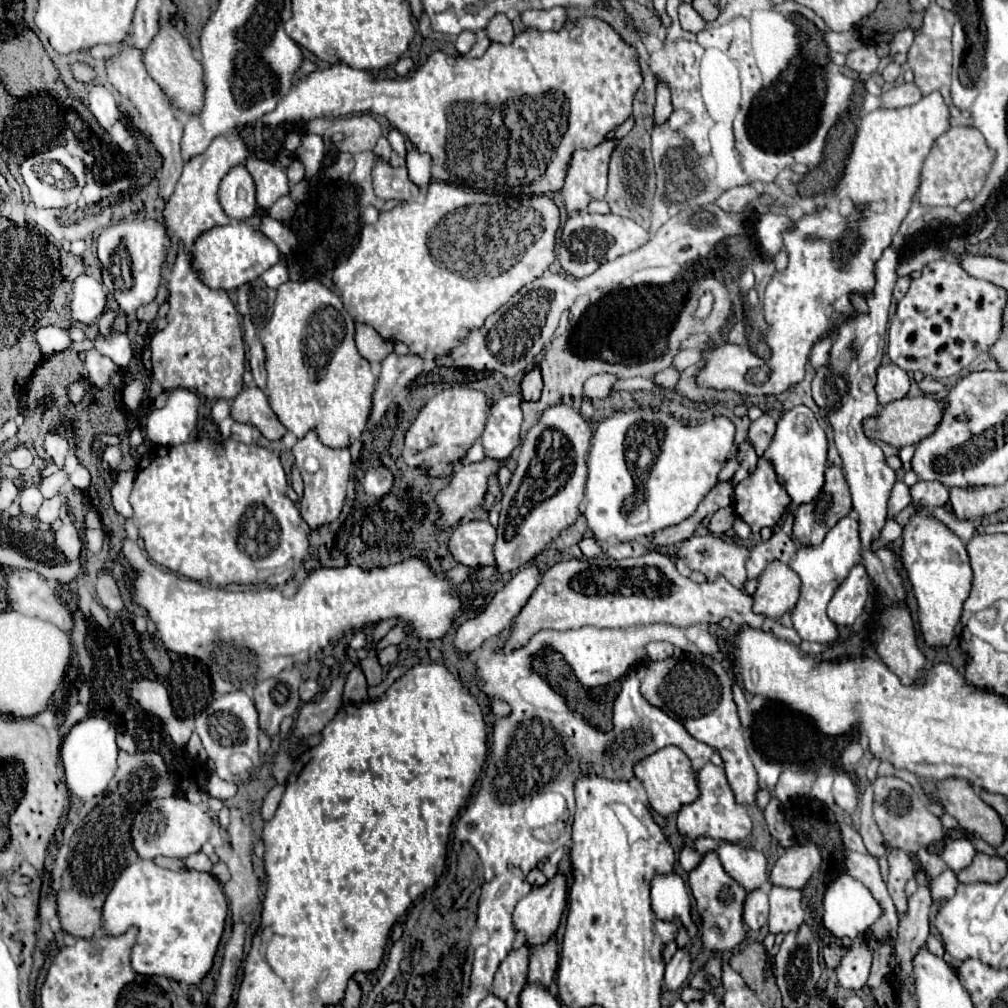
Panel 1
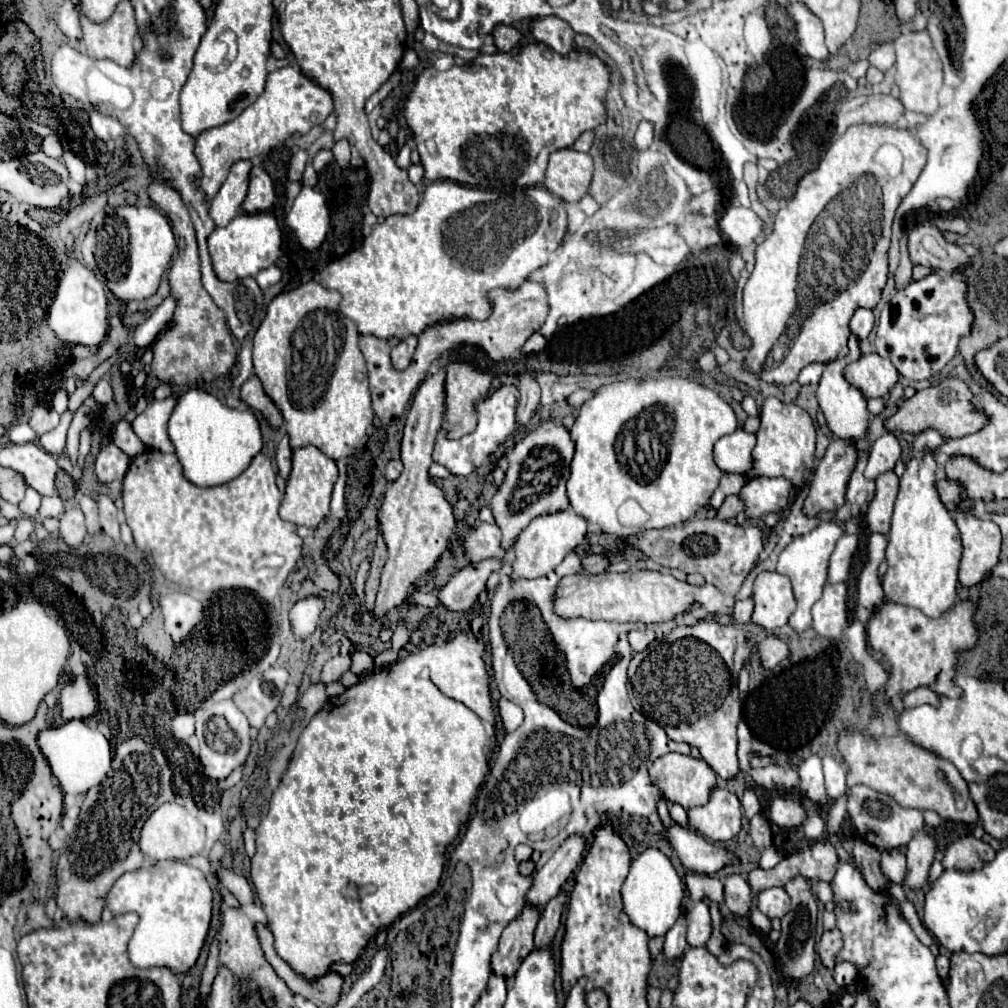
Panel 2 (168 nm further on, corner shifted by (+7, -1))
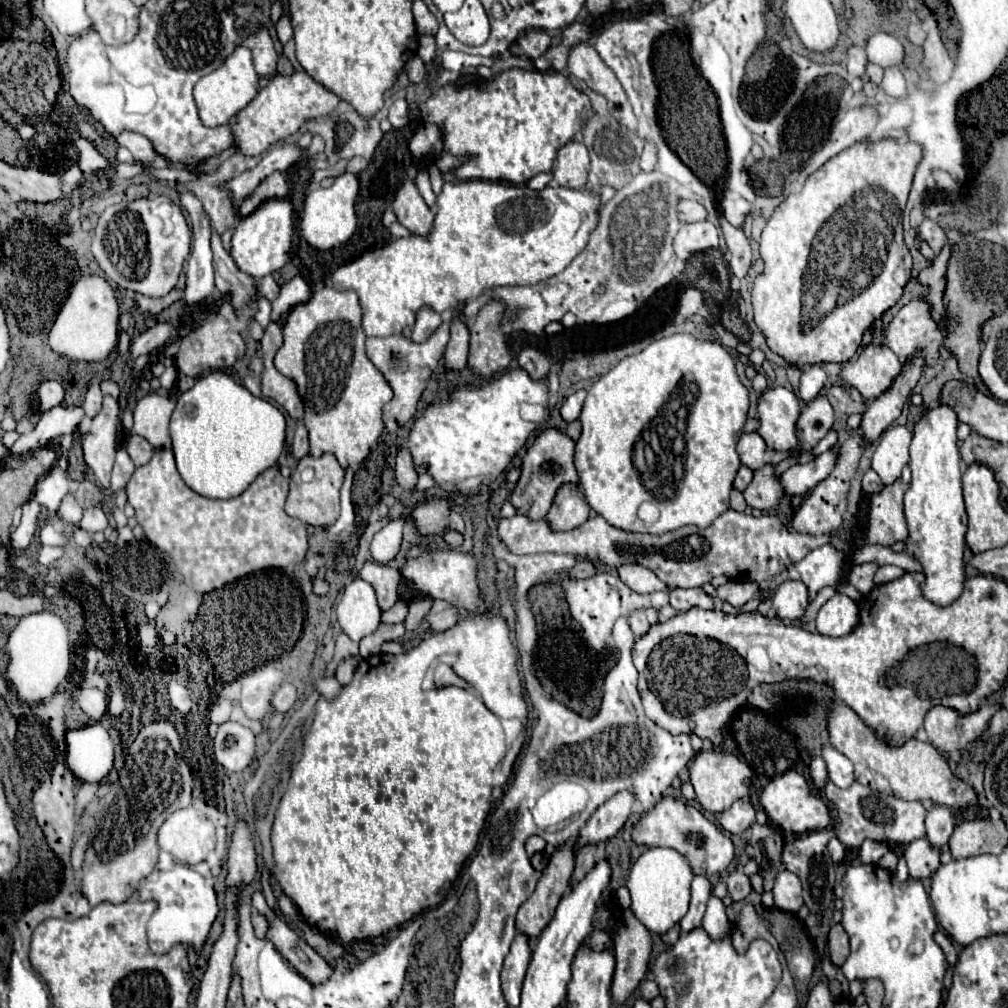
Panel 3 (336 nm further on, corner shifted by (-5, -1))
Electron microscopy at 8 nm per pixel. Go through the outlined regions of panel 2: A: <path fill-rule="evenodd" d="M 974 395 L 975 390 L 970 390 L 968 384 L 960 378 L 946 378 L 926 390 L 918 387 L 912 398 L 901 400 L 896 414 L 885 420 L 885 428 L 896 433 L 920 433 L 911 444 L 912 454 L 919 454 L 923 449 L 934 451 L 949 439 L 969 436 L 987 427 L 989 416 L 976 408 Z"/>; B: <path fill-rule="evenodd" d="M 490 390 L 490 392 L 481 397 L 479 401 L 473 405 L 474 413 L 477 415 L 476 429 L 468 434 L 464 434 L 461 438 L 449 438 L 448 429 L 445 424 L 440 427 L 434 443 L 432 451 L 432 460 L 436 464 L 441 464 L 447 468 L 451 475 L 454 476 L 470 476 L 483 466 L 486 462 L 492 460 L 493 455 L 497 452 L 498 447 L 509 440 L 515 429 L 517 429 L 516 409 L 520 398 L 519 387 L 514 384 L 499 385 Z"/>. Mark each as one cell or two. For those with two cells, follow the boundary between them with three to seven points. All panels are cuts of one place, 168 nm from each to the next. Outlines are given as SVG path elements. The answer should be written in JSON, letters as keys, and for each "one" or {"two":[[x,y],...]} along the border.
{"A":{"two":[[920,433],[926,428],[934,427],[949,438]]},"B":"one"}

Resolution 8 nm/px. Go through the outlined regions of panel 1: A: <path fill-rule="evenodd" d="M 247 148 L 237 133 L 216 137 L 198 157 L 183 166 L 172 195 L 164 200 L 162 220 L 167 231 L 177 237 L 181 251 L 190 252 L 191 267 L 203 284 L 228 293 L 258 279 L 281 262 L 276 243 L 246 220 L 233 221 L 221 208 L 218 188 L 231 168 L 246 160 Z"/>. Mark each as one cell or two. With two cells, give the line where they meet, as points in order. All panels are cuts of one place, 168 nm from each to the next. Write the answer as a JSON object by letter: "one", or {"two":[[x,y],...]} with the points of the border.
{"A":{"two":[[232,221],[226,224],[218,224],[205,230],[193,242],[189,251]]}}

